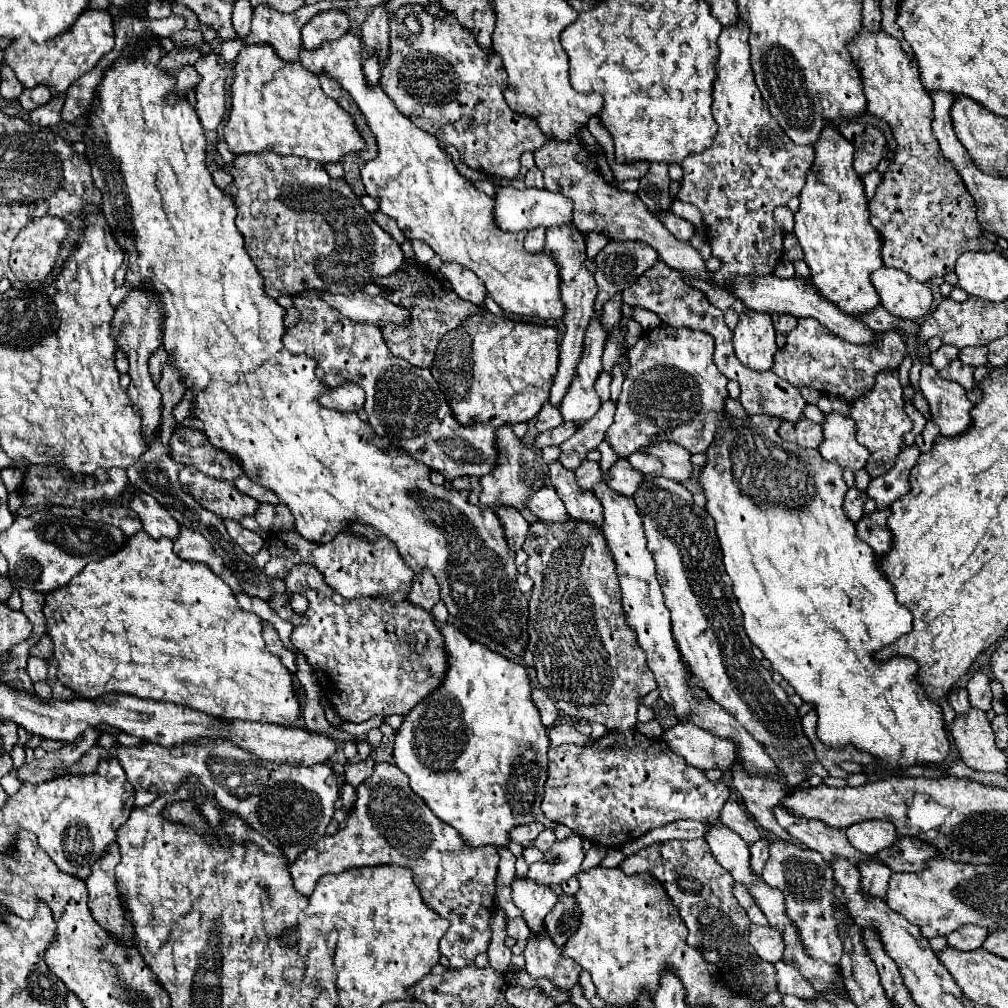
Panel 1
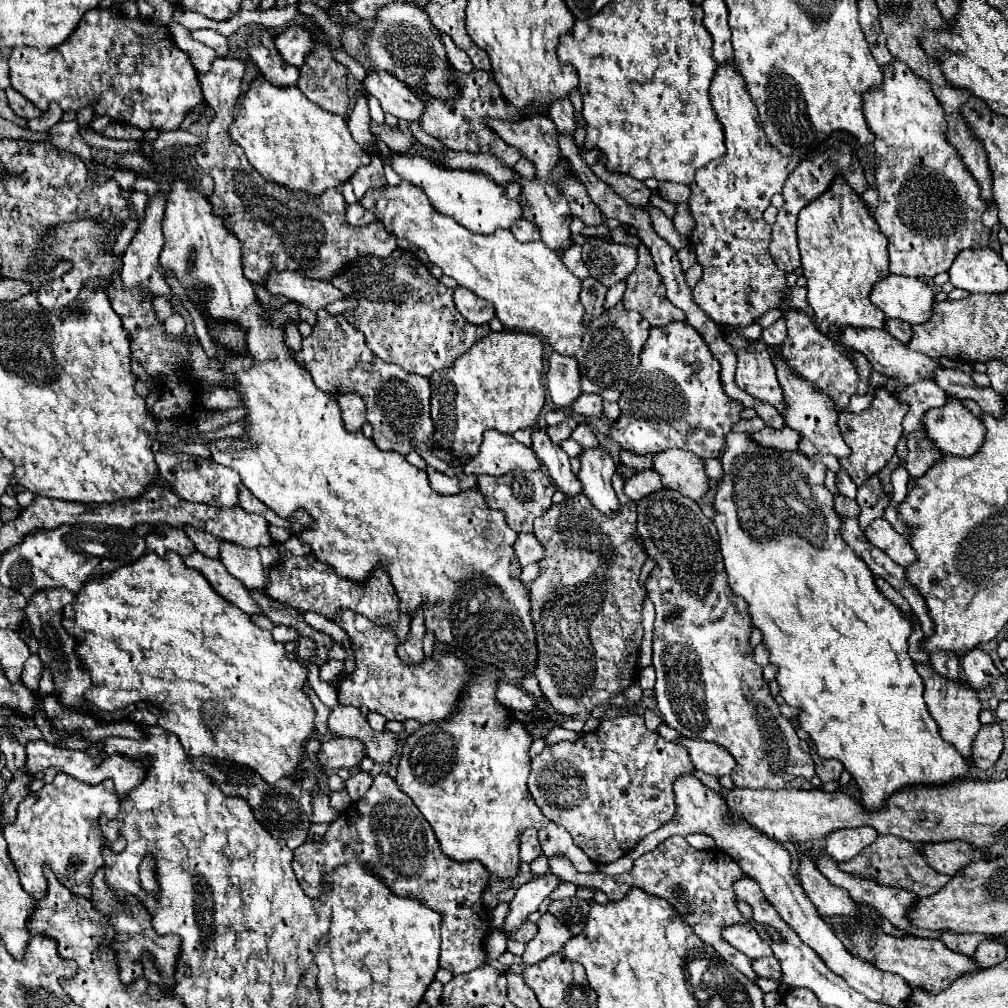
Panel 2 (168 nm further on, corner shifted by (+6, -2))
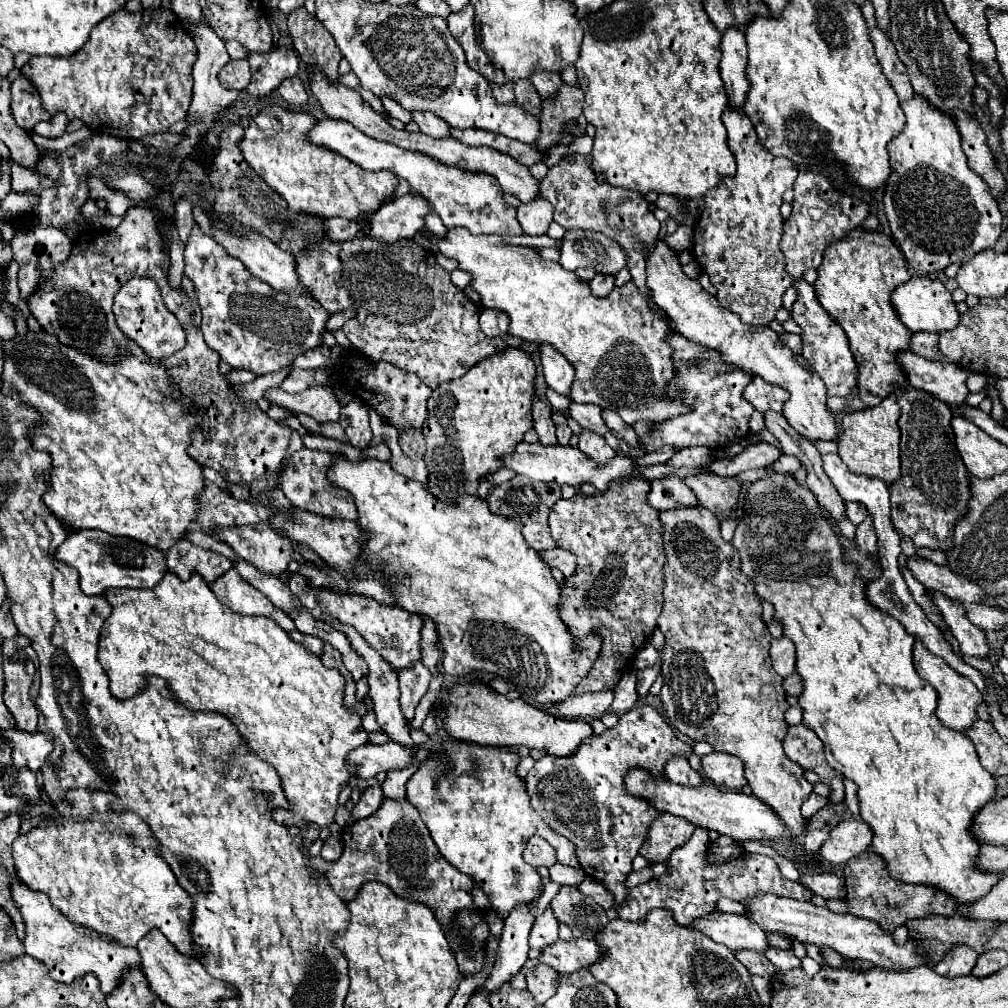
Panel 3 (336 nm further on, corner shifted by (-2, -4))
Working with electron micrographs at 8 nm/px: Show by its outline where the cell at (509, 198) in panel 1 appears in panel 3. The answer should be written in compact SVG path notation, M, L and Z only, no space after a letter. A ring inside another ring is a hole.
M318 119L306 139L318 147L336 151L366 171L392 171L396 177L406 179L410 187L432 205L446 229L464 227L472 235L520 235L516 209L504 203L498 181L488 173L462 171L458 167L444 165L426 153L406 151L392 143L372 139L340 119Z

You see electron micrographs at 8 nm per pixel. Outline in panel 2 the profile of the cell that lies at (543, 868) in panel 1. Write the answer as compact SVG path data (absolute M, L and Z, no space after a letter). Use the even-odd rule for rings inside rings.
M552 871L536 875L532 881L520 885L516 889L514 899L510 901L510 913L506 917L506 925L504 931L506 935L510 935L514 929L518 929L518 925L526 919L528 913L534 913L538 909L538 905L560 885L560 877L554 875Z

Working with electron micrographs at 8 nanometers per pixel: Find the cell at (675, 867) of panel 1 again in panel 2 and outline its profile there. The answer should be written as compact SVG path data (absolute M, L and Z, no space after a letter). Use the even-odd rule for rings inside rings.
M668 837L662 841L654 851L644 853L640 859L634 861L632 871L624 875L604 875L600 871L594 871L590 875L578 873L572 869L572 861L568 861L566 855L554 855L548 857L550 871L562 877L562 881L570 881L574 885L586 885L596 887L606 893L610 901L622 899L630 887L640 887L650 895L666 899L682 917L684 921L694 929L694 933L708 945L716 949L716 953L726 959L730 965L734 965L740 973L744 973L750 981L758 981L758 975L752 969L752 961L734 949L728 941L722 937L722 929L734 923L742 923L740 911L736 907L736 899L732 893L732 883L742 877L742 869L732 861L726 853L720 853L718 849L712 851L698 851L686 843L684 837Z

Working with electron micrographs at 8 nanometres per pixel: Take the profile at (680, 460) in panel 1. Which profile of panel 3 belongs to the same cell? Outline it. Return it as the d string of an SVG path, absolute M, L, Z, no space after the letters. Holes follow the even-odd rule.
M700 473L684 479L684 483L696 493L700 505L712 513L730 513L738 507L738 479L724 479L712 473Z

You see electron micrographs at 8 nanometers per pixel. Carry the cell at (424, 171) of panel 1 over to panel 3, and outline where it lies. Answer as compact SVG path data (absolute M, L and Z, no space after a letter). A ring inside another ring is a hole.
M454 227L448 231L446 239L430 237L430 241L440 249L442 255L456 259L462 271L472 273L472 287L480 293L484 307L504 311L510 317L510 335L516 335L524 341L550 343L570 361L576 371L570 399L576 403L594 403L602 409L616 411L628 425L634 425L636 421L662 423L676 415L688 413L688 405L680 399L680 393L668 393L668 383L676 375L672 347L668 347L668 335L674 331L670 319L660 307L650 307L650 295L640 295L640 289L632 281L622 287L614 287L606 297L596 297L586 281L576 277L572 271L564 271L560 263L540 259L532 247L506 245L502 243L500 235L486 235L484 239L480 235L470 235L462 227Z

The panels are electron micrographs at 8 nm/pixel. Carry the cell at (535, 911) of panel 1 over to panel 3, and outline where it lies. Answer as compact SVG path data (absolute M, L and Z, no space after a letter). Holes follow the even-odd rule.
M574 939L570 943L556 941L552 947L546 947L538 959L558 973L574 973L580 969L588 969L592 963L598 963L602 955L604 953L596 941Z

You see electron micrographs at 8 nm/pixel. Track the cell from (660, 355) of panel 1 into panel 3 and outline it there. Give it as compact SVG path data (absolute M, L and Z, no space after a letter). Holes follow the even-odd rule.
M674 333L670 337L670 345L674 349L674 363L678 367L676 377L668 385L668 391L684 391L684 399L690 407L690 413L674 417L666 423L656 425L656 429L642 437L642 445L646 451L662 449L664 445L674 445L678 449L692 447L692 445L704 445L708 449L718 449L726 441L738 437L746 437L750 433L748 419L754 413L754 407L742 397L744 387L752 381L754 375L748 375L748 371L740 367L732 367L720 359L716 351L708 351L706 347L700 347L682 335Z

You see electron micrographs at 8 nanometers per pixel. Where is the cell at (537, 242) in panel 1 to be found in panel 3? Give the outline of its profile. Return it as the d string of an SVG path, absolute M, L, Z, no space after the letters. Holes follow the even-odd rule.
M542 197L532 199L532 203L520 203L518 221L526 235L544 235L552 221L552 203Z

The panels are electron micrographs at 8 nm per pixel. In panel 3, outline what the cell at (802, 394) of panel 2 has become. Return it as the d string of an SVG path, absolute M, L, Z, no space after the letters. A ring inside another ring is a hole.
M658 241L654 251L648 255L646 283L648 289L652 289L654 303L670 315L674 329L680 335L694 343L700 343L702 347L718 351L726 363L742 367L744 371L760 375L768 383L786 389L790 397L784 403L784 417L800 435L804 435L808 441L832 441L840 433L834 421L834 413L826 409L826 387L822 379L812 371L808 361L784 347L784 343L780 343L780 337L770 327L748 327L740 321L740 317L736 317L736 313L726 311L716 297L708 295L700 287L696 279L690 279L682 273L676 253L664 241Z

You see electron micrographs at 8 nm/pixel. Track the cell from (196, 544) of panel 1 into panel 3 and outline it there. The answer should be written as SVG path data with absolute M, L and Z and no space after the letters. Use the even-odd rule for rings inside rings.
M230 569L220 579L210 583L210 589L218 597L218 601L230 607L234 613L240 615L264 615L274 619L284 631L294 631L294 621L272 603L268 603L266 595L244 581L236 569Z

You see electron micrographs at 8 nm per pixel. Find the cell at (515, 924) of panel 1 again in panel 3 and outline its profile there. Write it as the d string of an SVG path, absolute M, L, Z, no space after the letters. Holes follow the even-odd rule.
M544 909L544 913L538 913L530 931L530 947L544 949L558 941L558 921L552 915L552 909Z

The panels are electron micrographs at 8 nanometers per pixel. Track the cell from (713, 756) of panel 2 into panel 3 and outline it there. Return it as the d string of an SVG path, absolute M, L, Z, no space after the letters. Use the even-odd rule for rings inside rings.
M710 753L702 757L702 775L706 775L710 781L714 781L720 787L728 789L742 789L746 787L744 779L744 765L738 757L732 757L728 753Z

